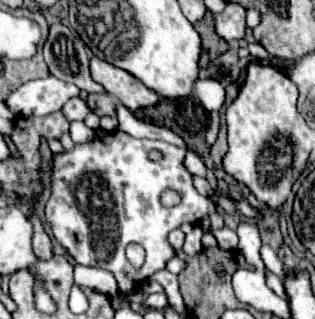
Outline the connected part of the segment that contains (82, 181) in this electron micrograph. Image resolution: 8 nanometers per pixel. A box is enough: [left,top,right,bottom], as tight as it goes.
[46,130,214,294]

